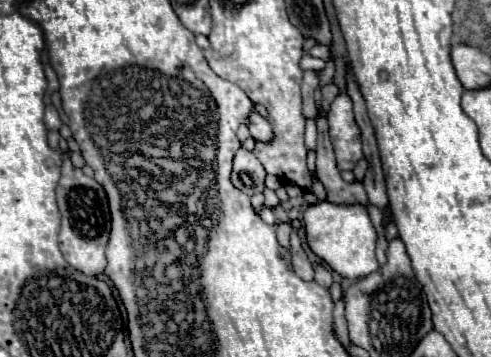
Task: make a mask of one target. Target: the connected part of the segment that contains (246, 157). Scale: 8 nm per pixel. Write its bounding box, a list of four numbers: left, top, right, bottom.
[231,148,265,196]

